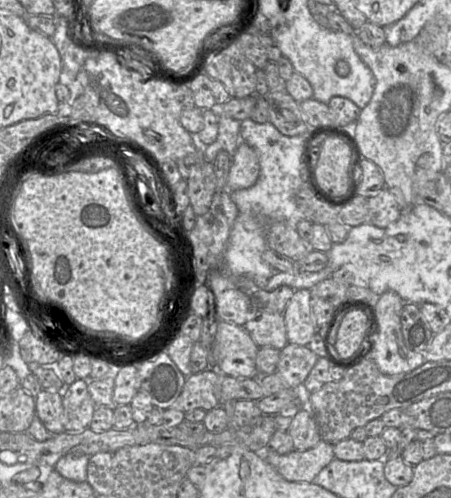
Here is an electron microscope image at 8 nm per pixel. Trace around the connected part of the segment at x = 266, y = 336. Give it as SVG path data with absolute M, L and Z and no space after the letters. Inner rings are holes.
M259 309L257 316L243 327L258 347L281 350L288 344L285 321L280 313Z

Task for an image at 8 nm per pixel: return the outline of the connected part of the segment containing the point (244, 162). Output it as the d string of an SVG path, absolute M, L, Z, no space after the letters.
M241 142L232 156L226 188L231 192L253 186L260 175L258 154L254 148Z

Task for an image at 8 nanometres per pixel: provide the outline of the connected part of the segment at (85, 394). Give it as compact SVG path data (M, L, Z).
M76 379L62 393L63 432L82 432L89 427L97 407L85 379Z

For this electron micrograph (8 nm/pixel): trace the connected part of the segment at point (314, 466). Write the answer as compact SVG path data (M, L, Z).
M323 440L307 450L279 454L266 448L261 453L280 476L292 482L313 482L318 473L335 458L333 445Z

